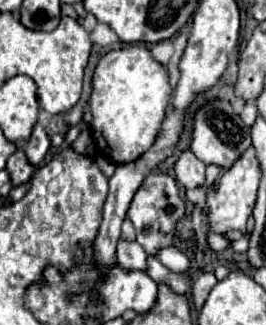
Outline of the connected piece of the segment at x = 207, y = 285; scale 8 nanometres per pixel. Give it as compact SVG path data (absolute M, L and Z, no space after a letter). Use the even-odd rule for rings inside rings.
M201 273L195 281L193 281L193 287L191 287L191 297L193 297L193 307L195 309L201 309L201 305L205 303L205 297L209 295L209 289L217 283L215 275L213 273Z

